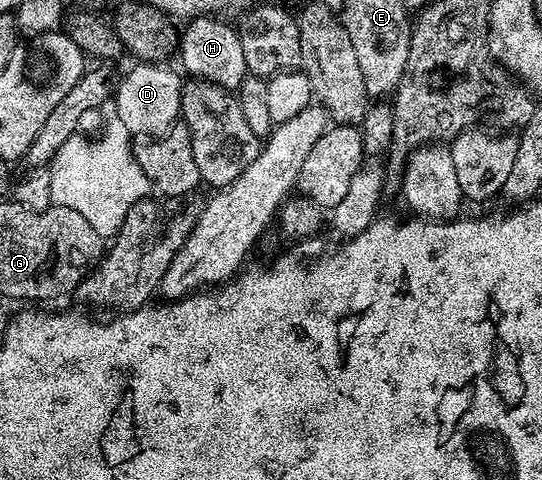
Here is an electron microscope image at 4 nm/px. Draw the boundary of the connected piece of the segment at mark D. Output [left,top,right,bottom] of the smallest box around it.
[114,62,182,136]

